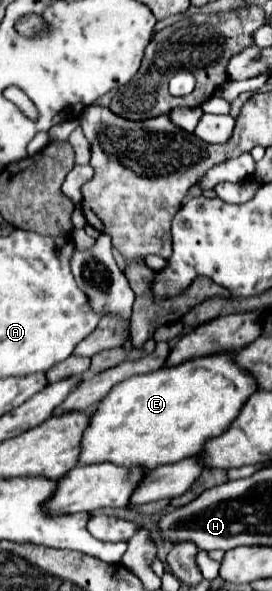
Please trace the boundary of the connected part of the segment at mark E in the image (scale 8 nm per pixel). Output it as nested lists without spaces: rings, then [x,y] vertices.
[[[232,353],[200,357],[176,367],[126,379],[96,405],[80,441],[78,465],[114,463],[152,471],[196,455],[204,441],[224,433],[246,399],[256,391],[254,379],[234,363]]]

